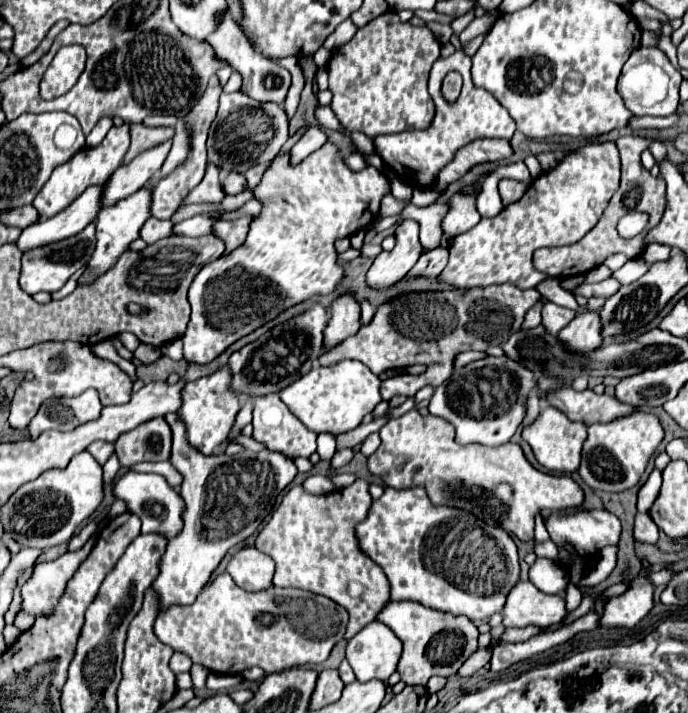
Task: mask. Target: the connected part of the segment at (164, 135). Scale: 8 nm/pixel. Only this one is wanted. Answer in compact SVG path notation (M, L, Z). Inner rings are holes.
M132 124L130 132L132 132L132 144L130 144L130 150L126 152L124 164L132 162L144 150L150 150L150 148L174 138L174 128L148 128L144 124Z

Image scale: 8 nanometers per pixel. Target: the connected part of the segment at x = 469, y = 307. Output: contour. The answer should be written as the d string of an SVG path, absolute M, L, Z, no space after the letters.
M512 284L490 286L490 288L474 288L470 292L446 290L446 292L426 292L426 294L404 294L394 298L392 302L380 306L368 326L362 326L358 334L346 338L340 346L324 352L320 356L322 366L336 364L340 360L352 358L366 364L374 374L382 374L388 368L408 368L414 364L424 364L426 372L422 374L422 388L434 386L438 388L444 380L448 380L454 372L454 358L464 350L486 350L488 346L504 344L514 332L520 330L524 314L536 302L548 302L538 290L520 290Z

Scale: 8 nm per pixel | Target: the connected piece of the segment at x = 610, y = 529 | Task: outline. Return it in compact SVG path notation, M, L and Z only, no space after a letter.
M578 510L572 514L552 514L546 520L546 528L550 532L550 538L556 542L558 550L560 550L560 562L568 564L568 552L564 550L566 542L572 542L578 550L578 554L582 554L586 560L594 554L598 554L604 546L616 546L618 538L620 538L620 528L618 528L618 518L608 512L608 510Z

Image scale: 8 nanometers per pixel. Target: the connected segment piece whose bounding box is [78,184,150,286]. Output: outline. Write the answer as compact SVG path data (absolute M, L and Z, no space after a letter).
M146 184L136 194L132 194L128 198L120 200L118 204L98 212L98 220L96 220L96 250L92 252L92 258L90 258L86 270L80 276L78 286L86 286L92 280L98 280L98 276L102 276L106 270L110 270L118 262L118 258L126 252L130 242L138 238L138 232L140 232L144 220L150 218L148 206L150 206L150 186Z

